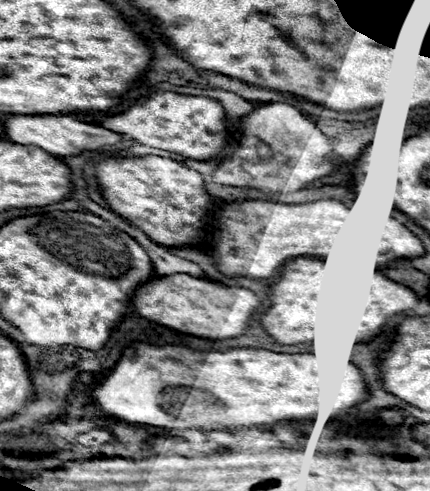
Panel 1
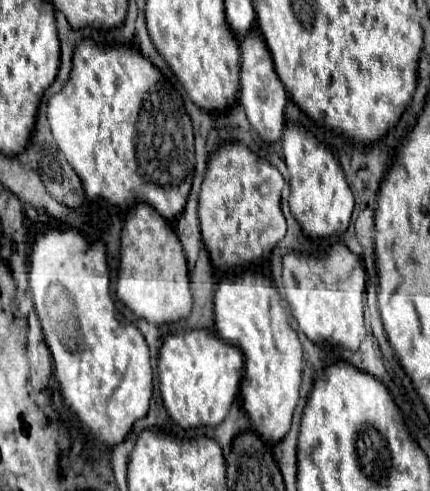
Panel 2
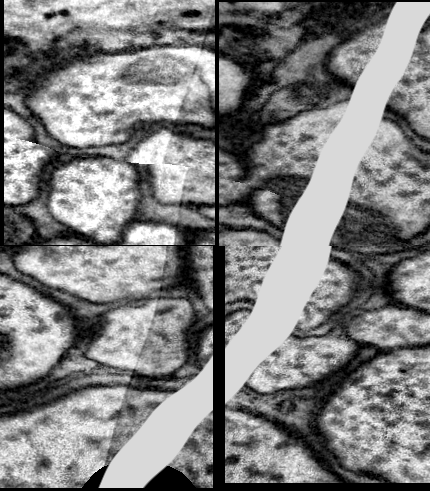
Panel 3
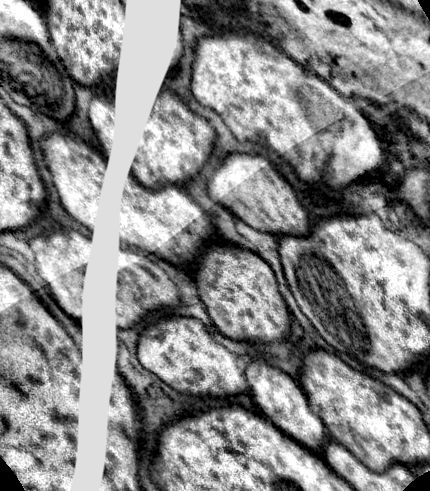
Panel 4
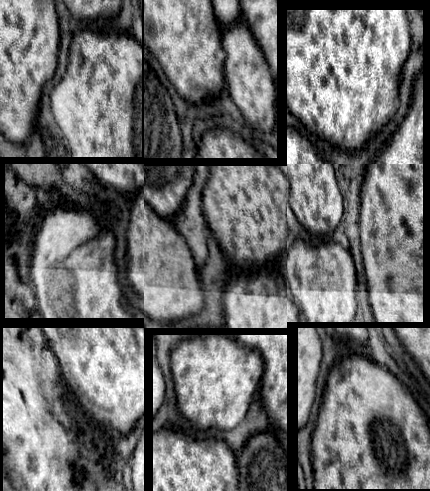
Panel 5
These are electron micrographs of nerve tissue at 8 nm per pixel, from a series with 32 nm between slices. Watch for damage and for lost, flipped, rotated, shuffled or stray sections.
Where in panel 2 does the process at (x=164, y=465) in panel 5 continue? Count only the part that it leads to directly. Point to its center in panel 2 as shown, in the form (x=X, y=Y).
(x=178, y=488)

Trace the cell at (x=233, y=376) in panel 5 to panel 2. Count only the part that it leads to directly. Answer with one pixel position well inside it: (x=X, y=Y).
(x=200, y=373)

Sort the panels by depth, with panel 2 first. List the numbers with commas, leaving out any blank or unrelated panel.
2, 3, 5, 4, 1

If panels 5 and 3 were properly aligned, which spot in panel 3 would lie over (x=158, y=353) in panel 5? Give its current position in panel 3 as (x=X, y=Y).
(x=106, y=145)

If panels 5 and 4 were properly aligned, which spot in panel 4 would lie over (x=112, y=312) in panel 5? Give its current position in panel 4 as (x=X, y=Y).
(x=266, y=121)

